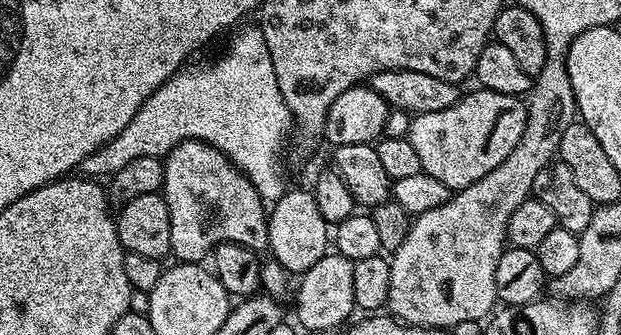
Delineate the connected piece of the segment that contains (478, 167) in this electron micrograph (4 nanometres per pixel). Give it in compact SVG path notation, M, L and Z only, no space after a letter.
M474 88L471 94L463 93L458 102L452 104L452 108L413 115L408 137L412 148L416 148L416 153L420 156L422 173L440 180L440 184L444 184L451 192L460 191L468 184L476 184L476 180L488 176L492 168L504 164L504 160L508 160L508 155L512 153L512 148L520 144L520 136L524 136L526 108L527 103L517 94Z

